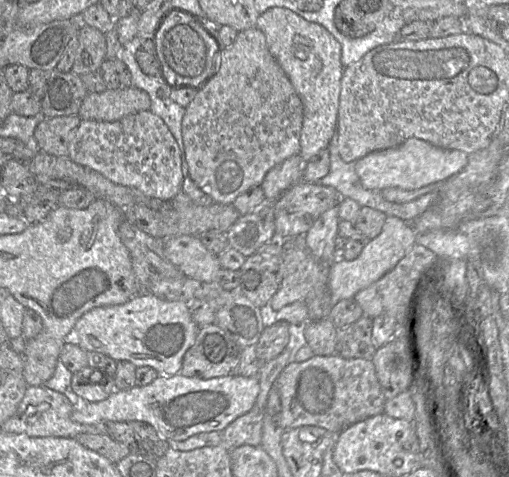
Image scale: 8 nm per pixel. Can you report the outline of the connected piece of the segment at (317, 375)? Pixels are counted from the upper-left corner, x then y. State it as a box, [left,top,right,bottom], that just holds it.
[274,353,386,433]

